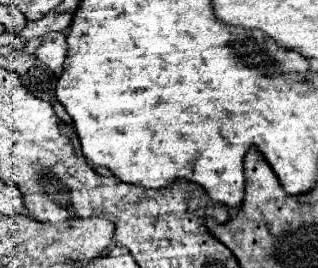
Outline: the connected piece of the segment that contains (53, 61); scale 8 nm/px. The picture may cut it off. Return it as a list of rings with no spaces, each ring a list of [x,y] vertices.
[[[49,32],[49,34],[45,34],[43,42],[35,50],[35,56],[39,60],[43,60],[43,64],[47,64],[57,76],[63,70],[65,54],[67,54],[67,42],[65,42],[65,34],[63,32]]]

